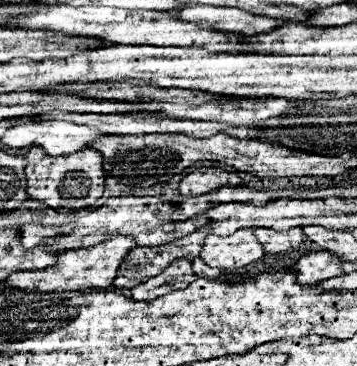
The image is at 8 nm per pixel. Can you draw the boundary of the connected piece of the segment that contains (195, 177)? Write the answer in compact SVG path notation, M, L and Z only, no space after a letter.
M202 167L184 175L184 179L180 181L180 195L196 197L210 193L222 185L242 185L242 181L234 171L226 171L220 167Z

